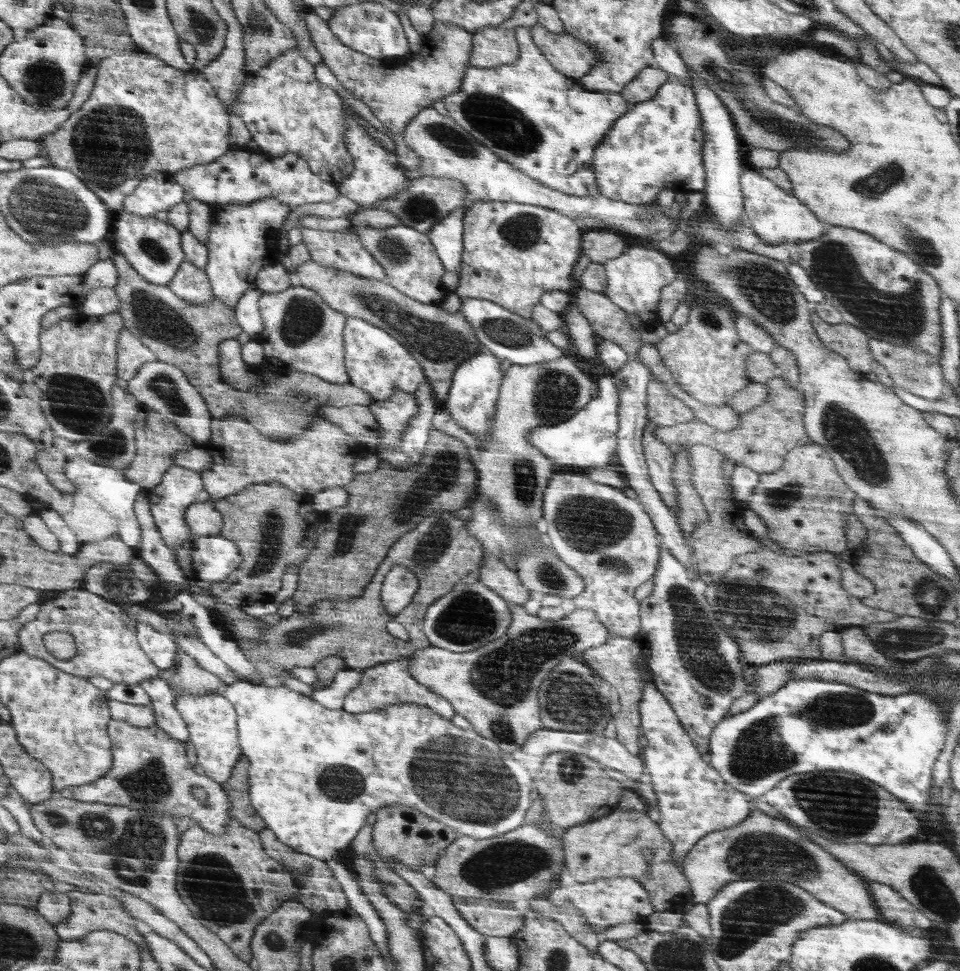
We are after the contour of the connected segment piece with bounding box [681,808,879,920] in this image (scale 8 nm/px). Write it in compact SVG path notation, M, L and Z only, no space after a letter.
M752 808L751 816L741 824L714 830L702 837L689 850L681 865L693 887L690 901L694 904L708 904L714 899L714 894L718 894L730 882L778 880L802 888L826 906L846 914L848 919L879 919L878 909L866 884L860 878L856 880L856 874L852 874L846 865L842 866L839 860L834 860L834 855L828 854L828 851L806 838L788 822L772 818L757 808Z

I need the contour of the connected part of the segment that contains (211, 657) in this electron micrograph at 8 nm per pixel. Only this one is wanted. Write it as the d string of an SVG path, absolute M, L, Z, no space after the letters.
M174 634L180 644L191 657L196 658L206 671L213 673L228 685L240 682L240 678L234 674L233 668L227 662L224 662L204 641L193 636L181 636Z

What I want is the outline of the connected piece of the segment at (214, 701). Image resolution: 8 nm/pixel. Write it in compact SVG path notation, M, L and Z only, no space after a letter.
M222 689L219 693L205 695L183 694L175 699L175 707L188 723L191 741L198 749L199 764L206 775L223 785L233 777L238 761L244 755L237 706L225 695L226 691Z

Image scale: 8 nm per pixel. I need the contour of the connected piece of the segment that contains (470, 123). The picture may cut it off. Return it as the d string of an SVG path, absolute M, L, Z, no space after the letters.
M519 26L515 37L520 46L520 58L514 64L496 68L468 67L459 91L442 100L448 116L469 131L482 146L489 147L498 158L513 163L518 170L544 186L578 197L598 196L595 148L615 123L629 112L631 105L621 93L586 90L577 79L556 71L538 50L530 28Z

